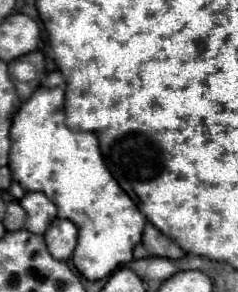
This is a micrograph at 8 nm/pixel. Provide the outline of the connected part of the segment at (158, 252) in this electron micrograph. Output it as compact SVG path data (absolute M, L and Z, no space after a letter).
M146 223L144 233L142 233L142 245L146 251L154 257L166 257L166 259L180 259L184 251L166 235L162 235L154 225Z

